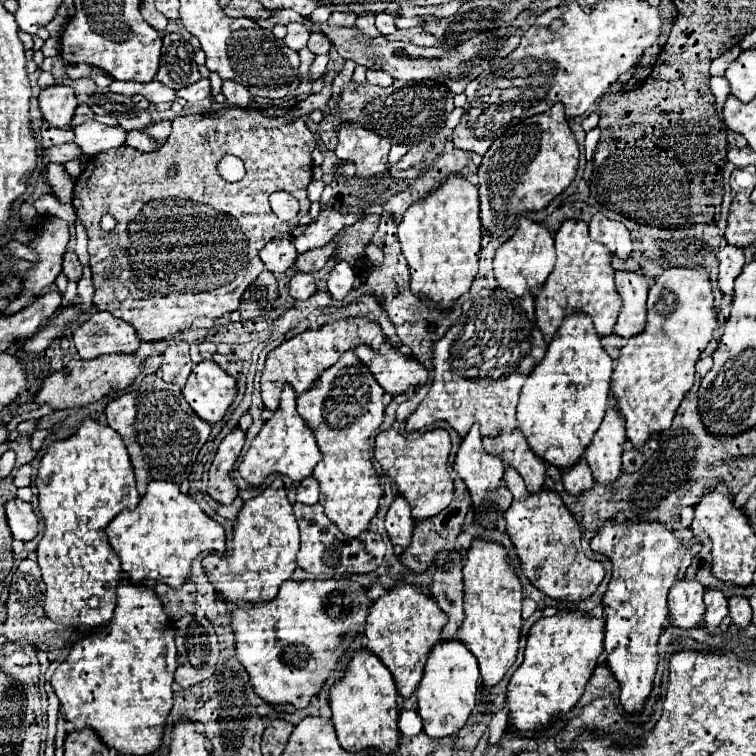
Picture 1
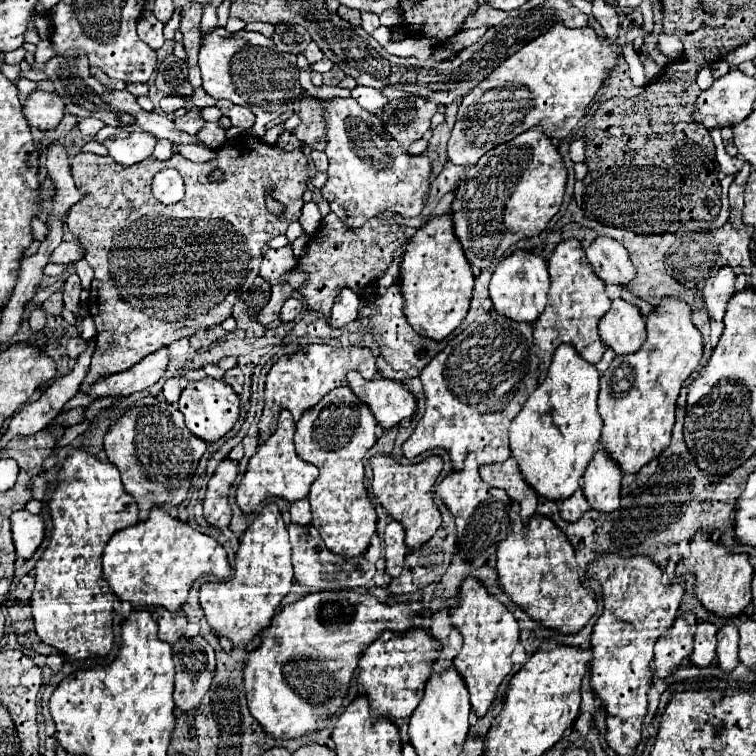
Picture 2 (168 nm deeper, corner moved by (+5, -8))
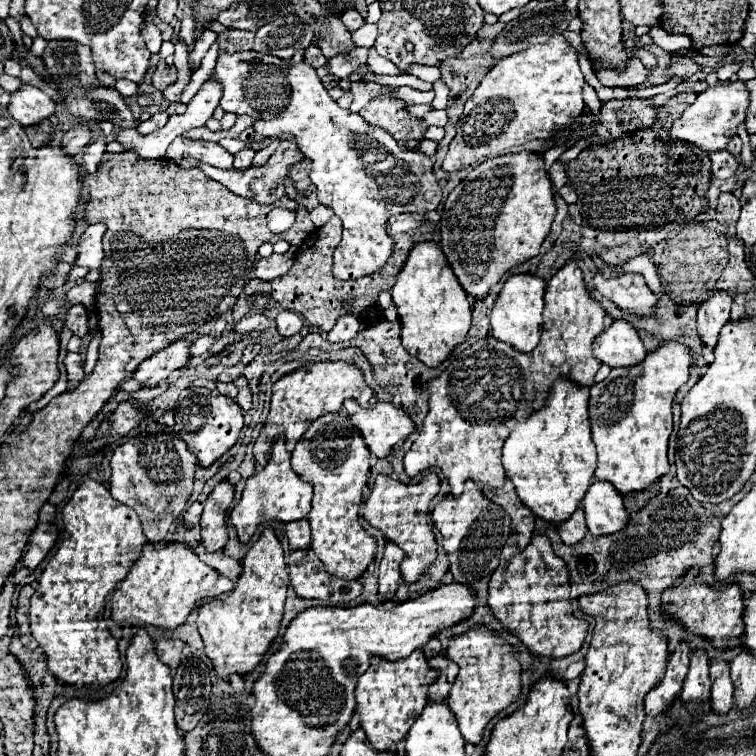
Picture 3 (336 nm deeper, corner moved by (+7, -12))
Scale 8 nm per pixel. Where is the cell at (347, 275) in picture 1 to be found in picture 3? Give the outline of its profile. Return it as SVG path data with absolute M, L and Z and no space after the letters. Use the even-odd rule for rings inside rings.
M342 314L340 320L336 320L336 326L328 332L328 340L330 342L344 342L356 336L360 328L360 322L354 314Z

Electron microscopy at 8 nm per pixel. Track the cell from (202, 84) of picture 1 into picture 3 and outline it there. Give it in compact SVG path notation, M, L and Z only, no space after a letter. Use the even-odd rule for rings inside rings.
M158 110L158 112L152 114L146 122L140 122L136 130L142 132L142 134L150 134L150 132L162 128L166 122L168 122L168 112L166 112L166 110Z

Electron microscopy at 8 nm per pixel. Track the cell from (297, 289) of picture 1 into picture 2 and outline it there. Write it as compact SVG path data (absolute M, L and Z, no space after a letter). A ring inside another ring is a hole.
M290 298L284 302L284 306L280 310L280 322L294 322L300 318L300 314L302 314L302 302Z

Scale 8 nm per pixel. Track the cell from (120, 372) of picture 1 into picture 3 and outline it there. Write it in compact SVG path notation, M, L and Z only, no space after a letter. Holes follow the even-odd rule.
M178 340L174 344L170 344L168 348L152 354L148 360L144 360L138 370L132 374L132 378L142 384L144 388L152 388L156 386L158 382L166 380L174 370L186 366L186 360L188 360L188 348L190 348L190 342L186 340Z

